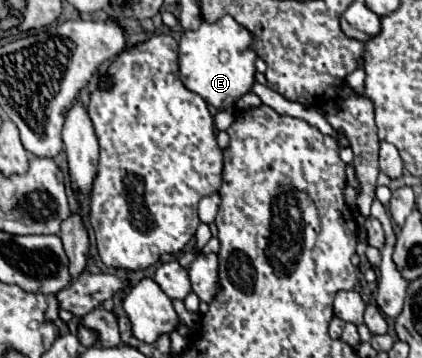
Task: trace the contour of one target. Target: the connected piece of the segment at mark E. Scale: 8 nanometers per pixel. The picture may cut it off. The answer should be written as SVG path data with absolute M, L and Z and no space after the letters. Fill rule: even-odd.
M222 17L216 23L202 23L196 31L184 31L180 39L180 79L184 87L198 93L216 109L232 107L254 83L256 53L250 41L250 33L232 17ZM222 51L228 51L228 63L220 61Z

